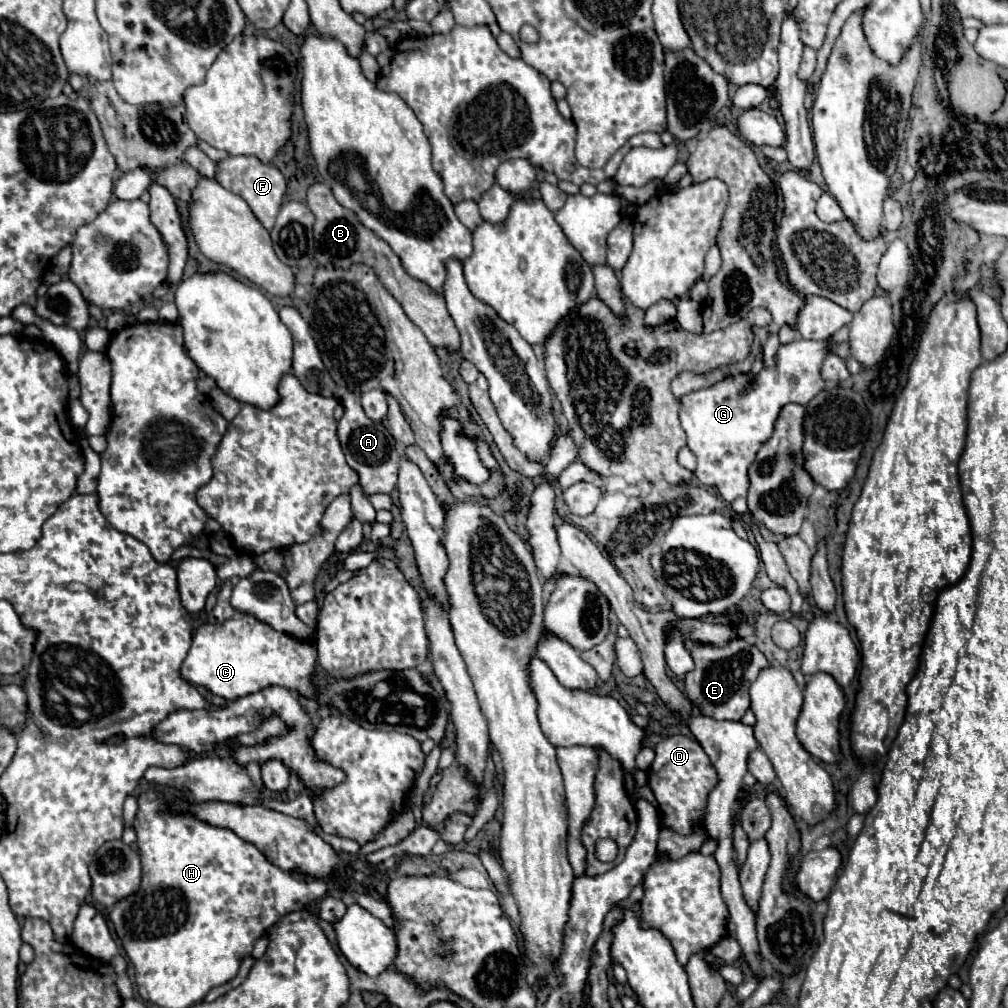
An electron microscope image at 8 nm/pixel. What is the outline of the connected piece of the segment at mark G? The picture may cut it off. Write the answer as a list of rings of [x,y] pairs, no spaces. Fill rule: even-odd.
[[[796,338],[782,344],[776,352],[776,364],[764,366],[756,376],[746,372],[726,376],[708,388],[680,396],[678,416],[688,436],[688,448],[698,460],[698,468],[694,470],[696,478],[704,486],[716,486],[726,502],[734,502],[740,496],[746,498],[750,488],[748,468],[760,446],[772,436],[782,406],[790,402],[808,406],[808,402],[824,390],[820,368],[830,352],[846,360],[850,356],[850,346],[848,342],[830,344],[830,340],[814,342]]]

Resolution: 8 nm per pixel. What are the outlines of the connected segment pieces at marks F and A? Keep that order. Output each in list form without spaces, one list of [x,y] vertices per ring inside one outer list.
[[[228,156],[218,162],[218,172],[214,180],[226,190],[242,196],[250,204],[254,216],[262,222],[262,226],[266,230],[272,230],[272,222],[276,220],[276,214],[280,210],[280,204],[286,192],[286,180],[276,166],[264,164],[256,156]]]
[[[346,392],[340,398],[344,406],[344,414],[338,420],[338,440],[342,446],[342,452],[346,456],[346,462],[352,470],[356,470],[360,478],[360,486],[364,492],[370,494],[390,494],[396,488],[396,476],[398,476],[398,462],[400,462],[400,450],[396,440],[392,438],[390,430],[376,420],[370,420],[362,406],[358,404],[356,396],[352,392]]]

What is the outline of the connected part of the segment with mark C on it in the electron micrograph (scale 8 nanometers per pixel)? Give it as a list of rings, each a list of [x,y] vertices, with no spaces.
[[[242,616],[240,620],[232,618],[222,624],[202,624],[194,632],[192,648],[180,666],[180,676],[226,700],[236,700],[274,684],[314,700],[316,694],[310,680],[314,668],[316,646],[312,642],[300,642],[284,632],[276,632],[254,616]]]

